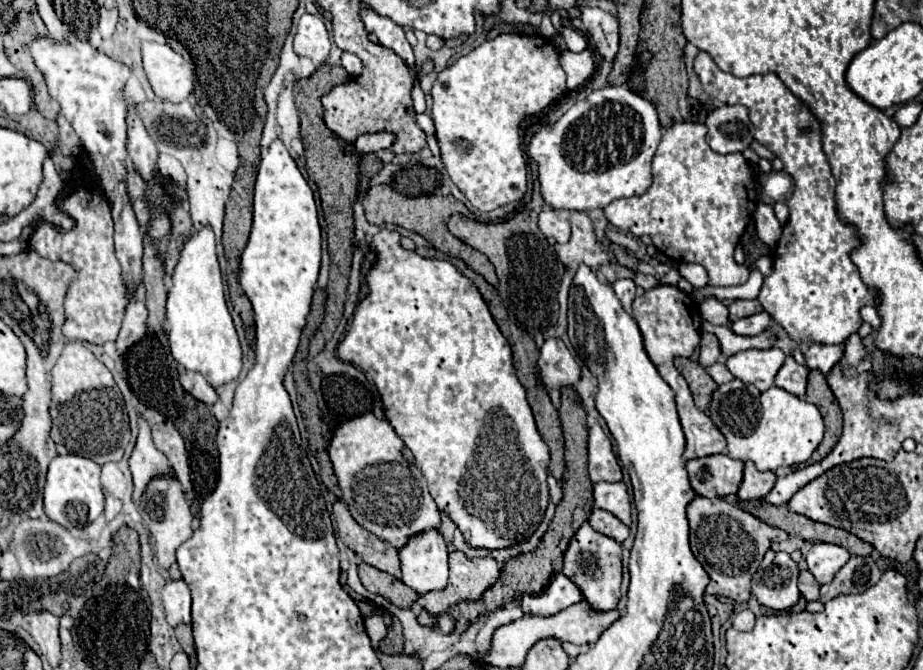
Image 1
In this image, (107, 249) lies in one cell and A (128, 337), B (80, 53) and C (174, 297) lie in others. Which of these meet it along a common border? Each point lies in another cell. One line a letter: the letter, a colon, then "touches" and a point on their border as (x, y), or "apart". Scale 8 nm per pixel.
A: touches (122, 320)
B: touches (113, 239)
C: apart

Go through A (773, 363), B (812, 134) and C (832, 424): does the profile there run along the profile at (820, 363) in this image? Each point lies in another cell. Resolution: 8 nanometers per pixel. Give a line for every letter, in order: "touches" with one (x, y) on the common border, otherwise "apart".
A: apart
B: touches (823, 343)
C: touches (818, 370)

